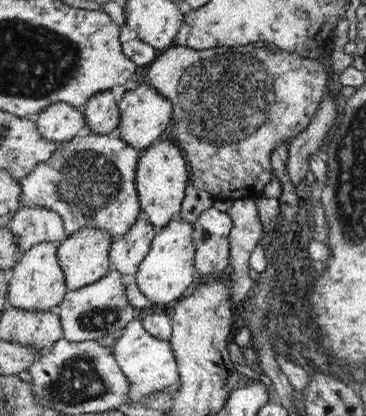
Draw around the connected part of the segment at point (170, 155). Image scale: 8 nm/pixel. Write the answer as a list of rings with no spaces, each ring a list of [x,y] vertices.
[[[162,140],[149,149],[140,151],[136,182],[142,212],[151,224],[162,229],[180,211],[184,189],[188,185],[188,169],[178,147],[172,145],[171,140]]]

